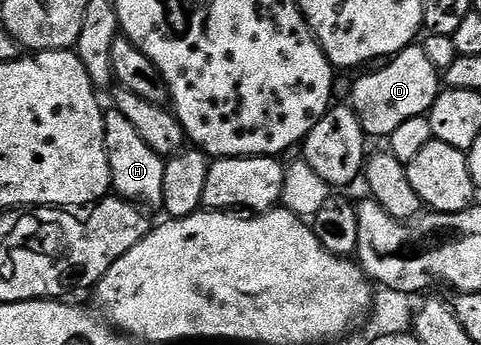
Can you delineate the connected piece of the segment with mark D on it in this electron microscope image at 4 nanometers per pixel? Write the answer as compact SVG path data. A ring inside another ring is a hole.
M422 46L403 48L398 55L376 67L368 70L373 72L368 72L353 82L350 107L355 110L358 122L369 137L386 138L391 132L398 130L402 122L428 115L434 102L440 97L442 76L434 62L426 58L426 50Z

